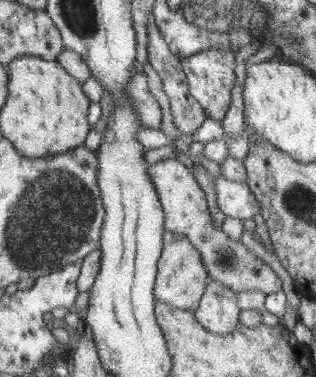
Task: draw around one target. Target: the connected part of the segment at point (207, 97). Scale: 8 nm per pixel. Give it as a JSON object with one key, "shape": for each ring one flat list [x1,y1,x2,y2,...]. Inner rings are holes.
{"shape":[[237,48,209,49,205,53,197,53,183,61,185,74,188,76,190,92,203,106,207,117,223,121,232,104,232,91,234,86,235,54]]}

